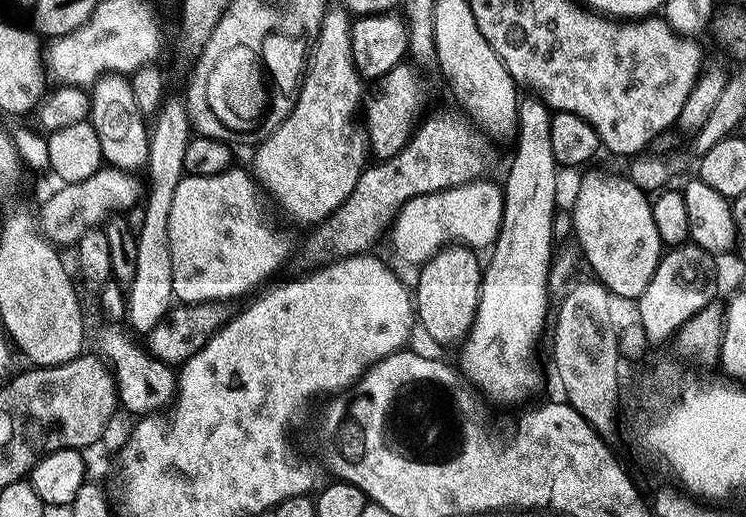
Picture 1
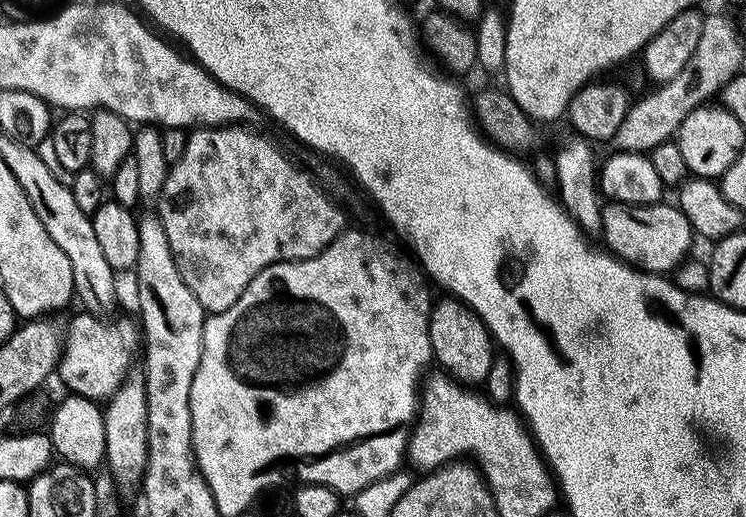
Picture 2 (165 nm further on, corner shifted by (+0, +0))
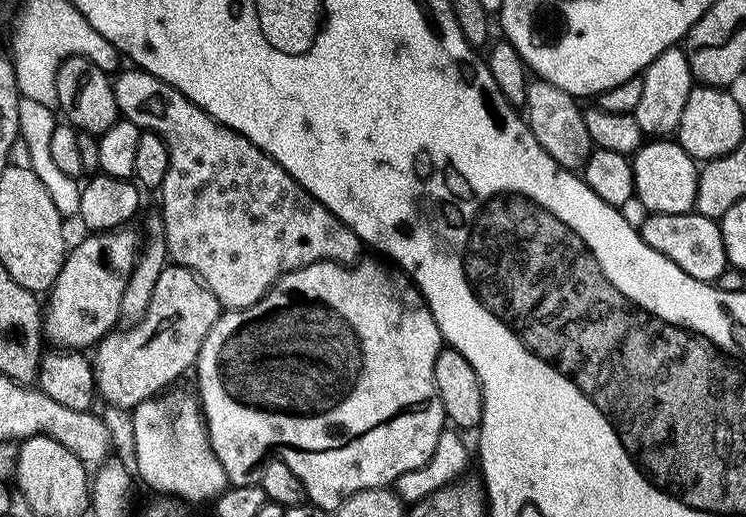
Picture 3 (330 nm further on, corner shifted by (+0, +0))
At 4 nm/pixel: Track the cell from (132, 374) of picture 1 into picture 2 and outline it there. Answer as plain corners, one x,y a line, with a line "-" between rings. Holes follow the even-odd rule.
17,145
16,159
9,161
12,173
26,190
36,207
49,234
58,242
60,249
70,258
74,274
74,292
84,303
83,307
93,314
108,314
116,304
116,279
106,257
102,254
101,243
95,234
93,217
82,210
74,198
71,187
56,177
57,173
37,155
37,149
27,145

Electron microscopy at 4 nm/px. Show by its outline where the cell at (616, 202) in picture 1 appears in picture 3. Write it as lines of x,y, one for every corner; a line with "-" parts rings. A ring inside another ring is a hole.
694,210
682,214
658,214
657,212
645,215
644,221
639,221
640,236
658,254
670,258
674,266
686,270
690,278
716,282
725,275
728,268
726,248
722,246
720,225
715,220
698,215

